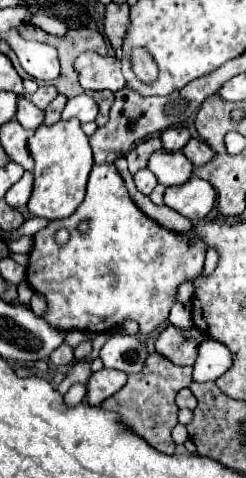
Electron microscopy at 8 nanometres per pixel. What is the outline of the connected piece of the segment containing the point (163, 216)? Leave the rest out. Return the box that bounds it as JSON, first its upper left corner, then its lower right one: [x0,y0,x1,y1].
[115,158,193,232]

